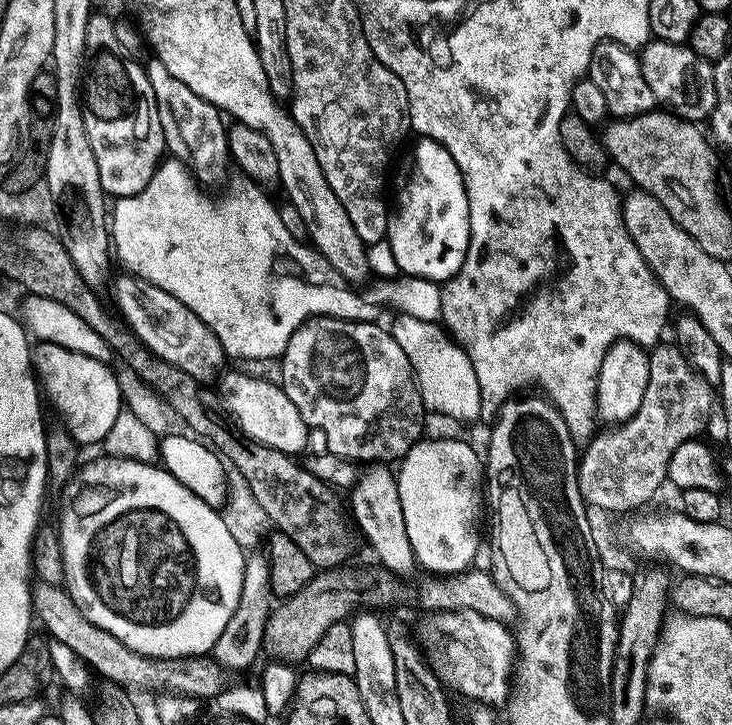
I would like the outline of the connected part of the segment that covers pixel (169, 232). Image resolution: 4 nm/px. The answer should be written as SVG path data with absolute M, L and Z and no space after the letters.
M168 158L157 167L154 178L150 182L146 182L146 190L142 190L133 196L122 196L115 201L116 205L110 208L110 244L114 249L114 256L125 264L127 271L131 275L142 278L146 282L150 282L154 286L158 286L158 290L166 290L166 294L174 294L174 298L178 298L178 302L182 302L196 315L202 323L215 336L217 342L222 346L225 357L236 360L272 360L283 356L286 346L290 342L290 338L297 332L307 320L311 320L313 316L329 316L335 320L366 320L375 321L376 308L393 308L393 313L405 314L412 318L422 318L422 322L437 322L442 314L442 298L440 297L441 285L435 280L427 280L421 276L405 276L397 275L395 278L384 278L369 290L365 296L359 296L359 291L350 287L344 279L334 270L334 266L330 266L330 262L326 262L326 258L322 258L319 252L312 247L311 243L305 242L301 237L290 234L290 230L286 230L286 225L282 223L282 218L278 218L277 205L272 204L271 200L264 194L263 187L257 186L255 183L246 183L241 192L232 192L225 200L214 204L208 197L203 196L201 185L193 178L192 174L186 171L183 164L175 158Z

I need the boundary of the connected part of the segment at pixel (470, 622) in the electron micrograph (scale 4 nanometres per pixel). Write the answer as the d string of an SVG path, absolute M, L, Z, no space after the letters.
M474 610L442 612L439 613L438 620L440 620L440 636L444 639L444 660L448 663L448 672L452 675L457 690L462 695L476 700L472 702L480 706L507 705L514 688L514 669L518 664L516 638L509 625L499 624L490 618L482 618L482 614L474 614Z

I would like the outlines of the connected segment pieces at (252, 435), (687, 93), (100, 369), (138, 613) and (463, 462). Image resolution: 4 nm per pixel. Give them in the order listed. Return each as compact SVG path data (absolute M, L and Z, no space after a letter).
M228 372L220 380L218 399L231 423L247 439L289 454L300 454L296 452L307 446L310 435L308 424L302 418L302 414L298 414L298 406L294 406L294 402L286 398L279 383L271 384L268 380L247 376L244 372Z
M655 38L648 41L639 58L642 78L646 78L650 90L654 90L654 98L665 109L693 122L704 122L711 117L716 108L713 61L702 59L691 46L662 42Z
M37 343L32 353L35 375L46 393L47 399L48 396L52 399L51 407L56 412L64 408L58 414L59 419L64 427L67 428L69 434L76 439L76 443L81 446L87 446L87 444L99 445L106 438L106 434L110 434L110 426L114 426L114 422L122 410L117 373L109 365L101 361L95 361L94 358L84 357L82 354L68 356L68 353L70 353L68 349L60 352L60 346L56 344Z
M105 455L104 460L92 460L88 465L85 463L83 467L77 471L72 477L72 481L68 483L66 489L66 497L68 501L64 504L64 513L60 516L60 526L58 525L58 533L60 537L62 562L65 566L66 590L70 594L70 598L78 606L78 610L82 610L82 614L86 614L86 618L90 618L90 622L94 622L94 626L102 626L102 630L106 630L106 634L114 634L114 638L118 638L118 642L122 642L126 646L130 646L130 650L134 650L138 654L146 654L147 656L157 656L158 658L178 658L179 656L204 656L211 653L218 642L218 638L222 635L222 630L229 625L230 618L238 608L239 598L242 597L242 582L243 572L246 563L246 552L240 548L239 544L234 540L233 535L226 530L226 525L223 522L221 513L217 511L211 504L207 504L202 498L198 498L198 494L194 494L190 490L186 490L186 486L182 486L182 482L178 482L178 478L174 478L162 466L157 466L155 463L143 464L142 462L134 462L133 460L120 460L117 456Z
M421 438L413 445L412 449L398 461L396 472L396 485L398 486L398 498L402 498L402 519L406 522L406 538L410 538L410 546L414 550L414 558L421 569L425 568L428 574L435 574L437 577L454 576L458 572L469 571L473 567L472 559L480 548L480 532L476 527L480 524L480 508L485 507L486 481L484 478L484 465L482 456L475 452L464 440L427 440Z

